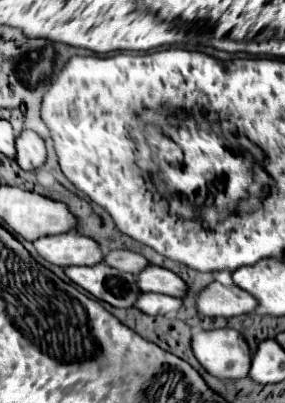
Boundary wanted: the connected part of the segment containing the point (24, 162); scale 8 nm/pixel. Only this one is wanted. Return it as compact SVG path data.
M22 131L16 139L16 163L24 171L32 171L42 167L46 161L46 147L44 141L34 135L32 131Z

